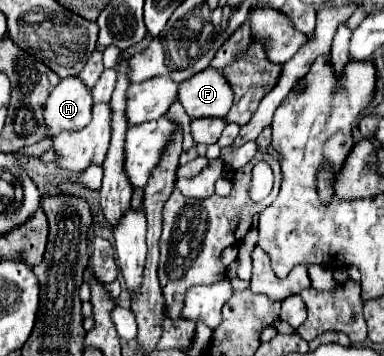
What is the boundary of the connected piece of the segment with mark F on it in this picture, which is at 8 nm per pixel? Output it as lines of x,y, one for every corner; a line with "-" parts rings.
212,67
180,83
178,101
190,119
226,117
232,107
232,89
224,75

